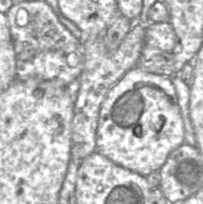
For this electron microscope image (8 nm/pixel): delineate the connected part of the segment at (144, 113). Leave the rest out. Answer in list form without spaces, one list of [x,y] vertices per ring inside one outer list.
[[[135,67],[108,91],[100,109],[96,151],[140,175],[159,171],[168,155],[184,143],[184,124],[170,76]]]

